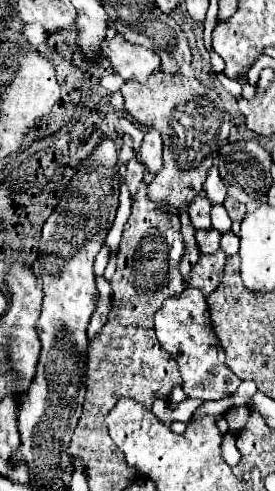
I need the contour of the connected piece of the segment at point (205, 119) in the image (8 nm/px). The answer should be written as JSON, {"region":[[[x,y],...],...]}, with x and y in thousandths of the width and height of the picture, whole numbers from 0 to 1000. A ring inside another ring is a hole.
{"region":[[[556,149],[527,173],[498,165],[455,165],[440,177],[440,193],[455,202],[455,226],[513,255],[578,263],[593,279],[593,344],[564,356],[564,365],[535,377],[542,401],[600,422],[600,409],[651,430],[651,422],[680,422],[695,401],[731,389],[731,377],[753,360],[753,344],[767,332],[767,312],[789,308],[804,283],[833,275],[840,238],[811,218],[796,189],[745,173],[709,157],[673,157],[665,149]],[[760,255],[782,255],[789,271],[760,271]]]}

